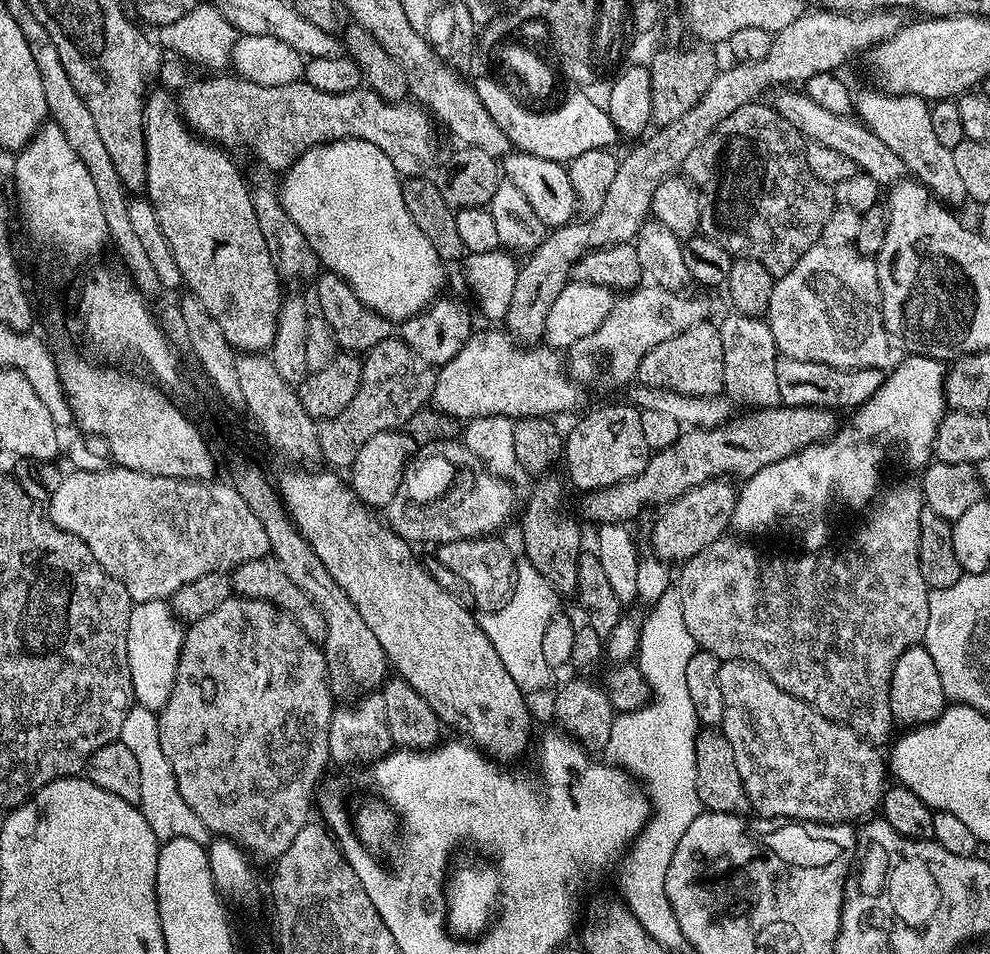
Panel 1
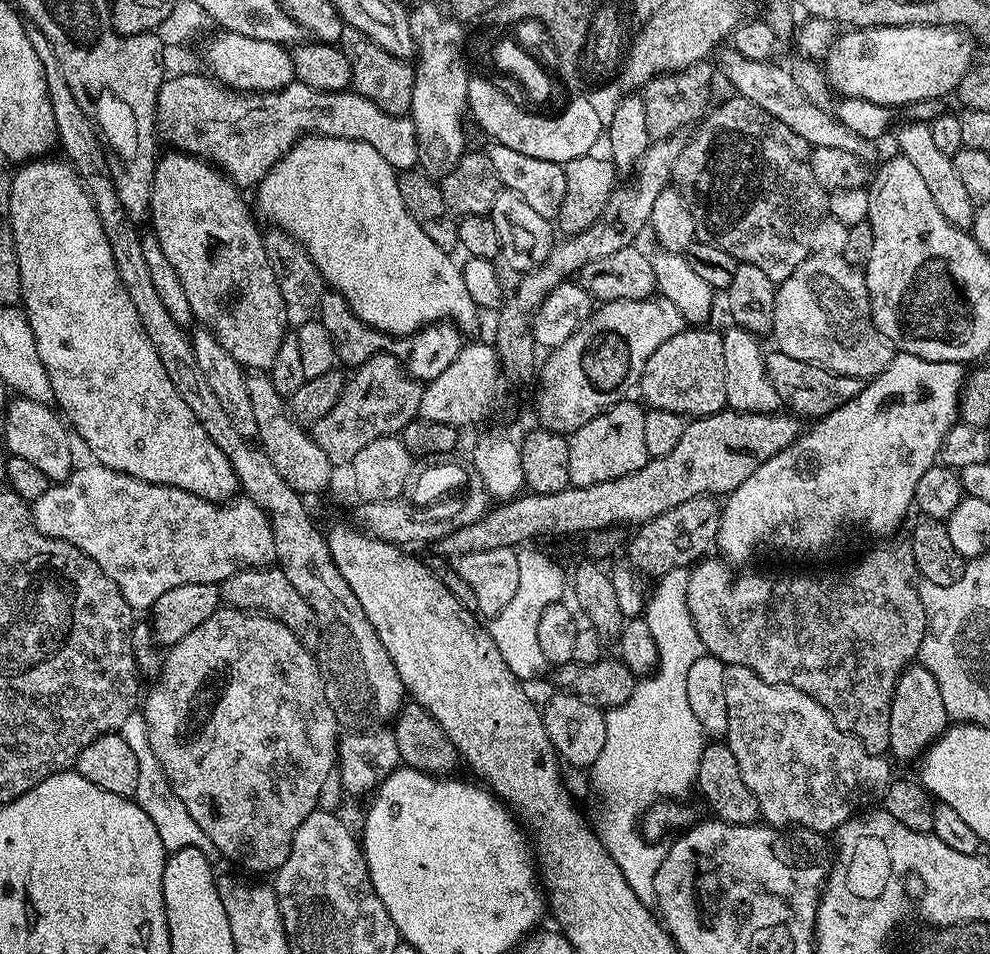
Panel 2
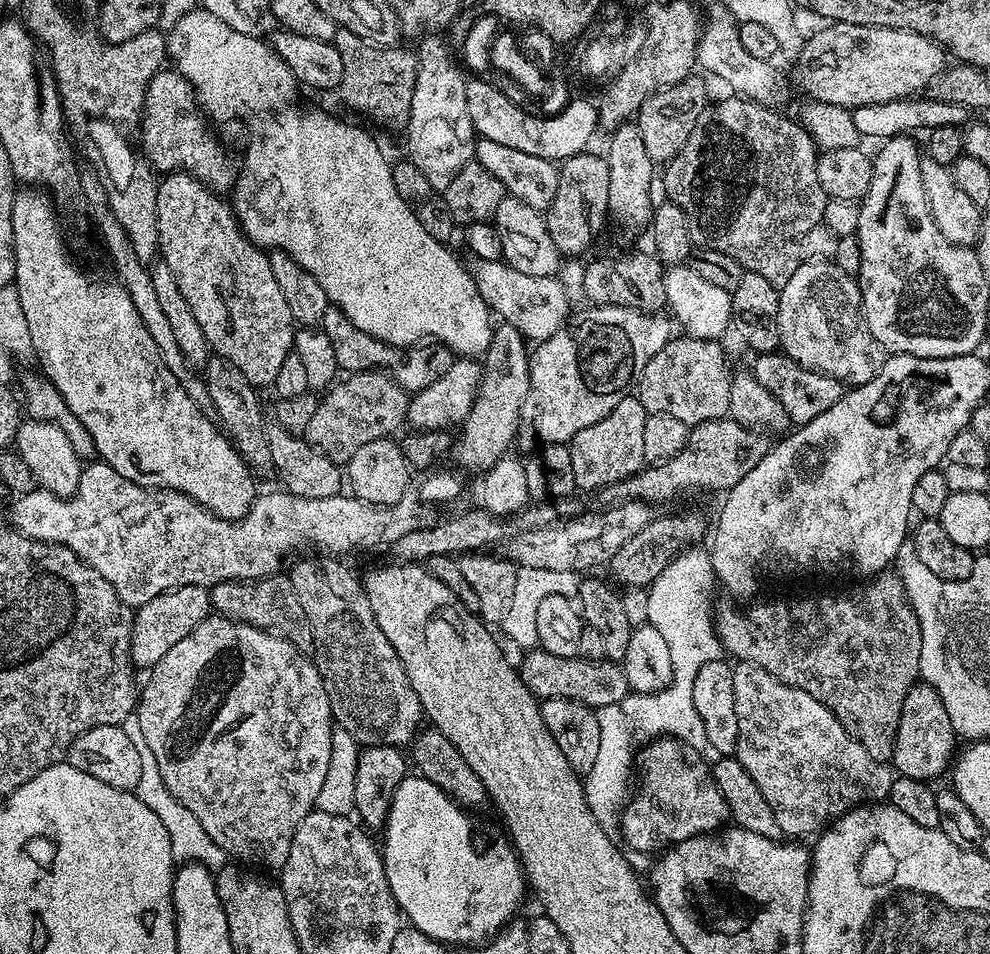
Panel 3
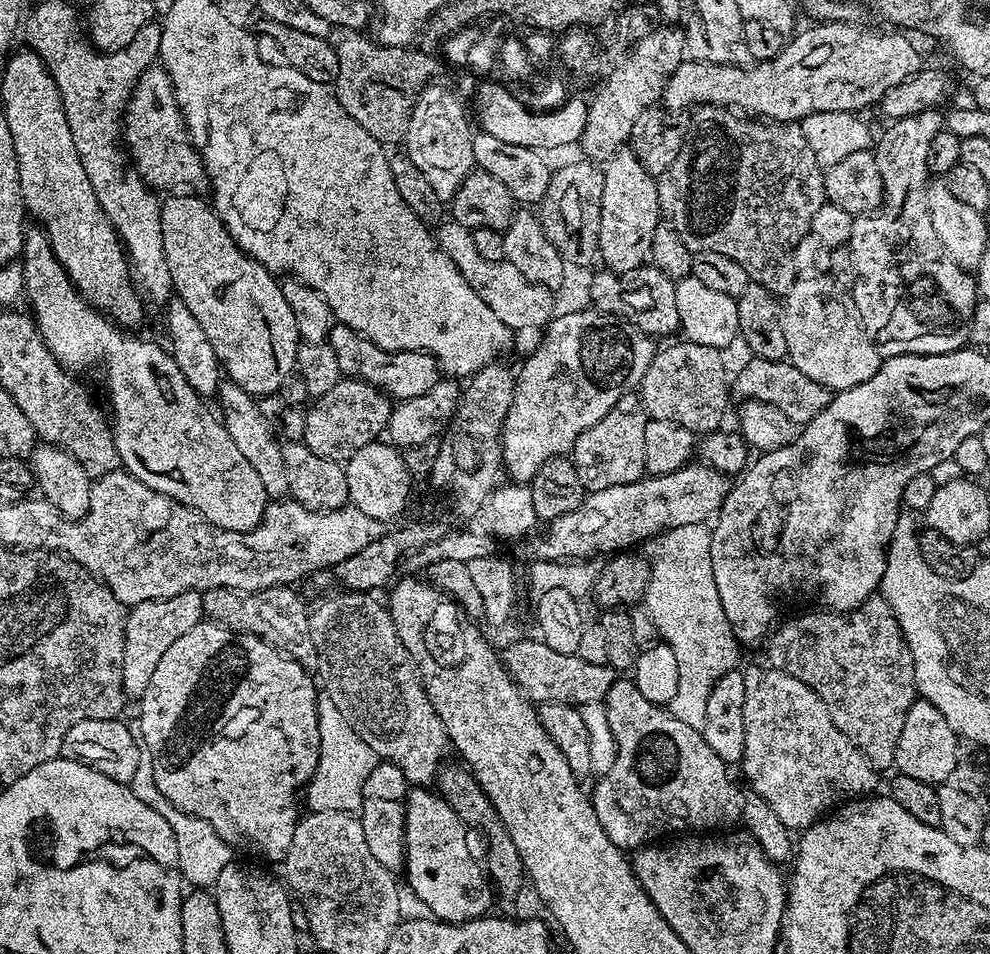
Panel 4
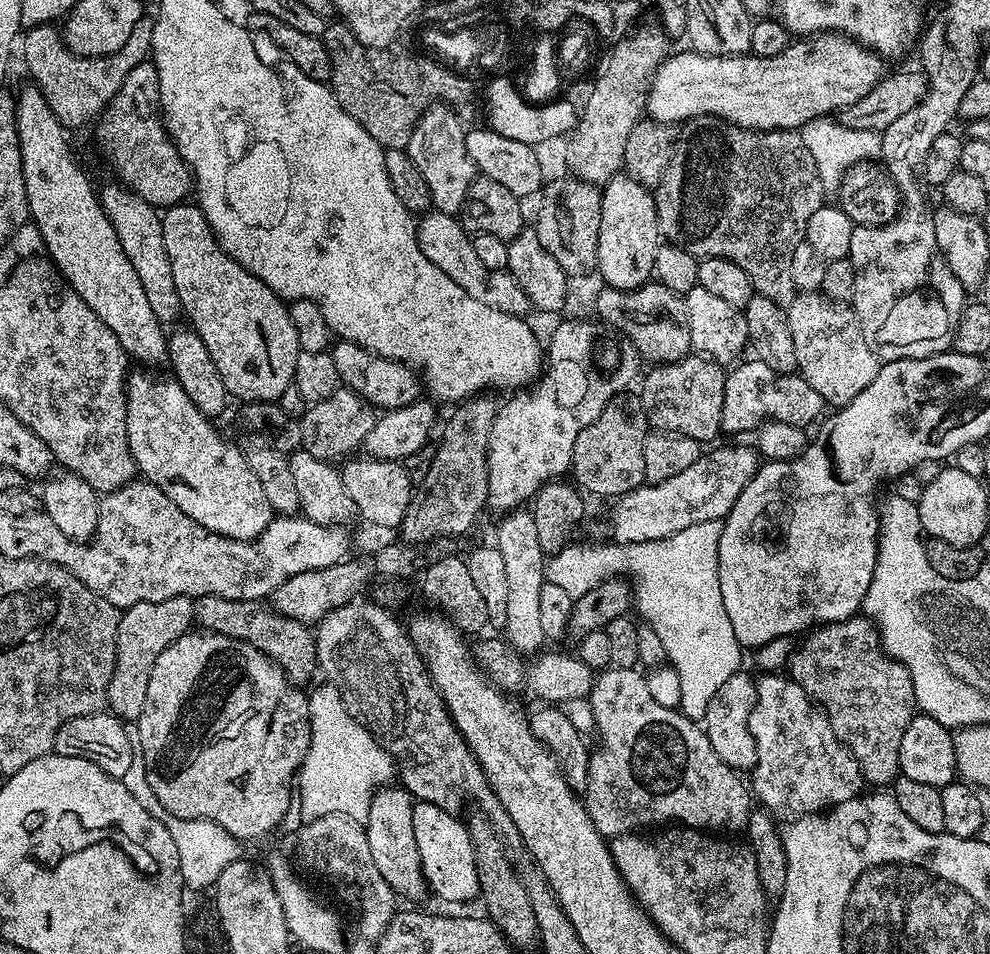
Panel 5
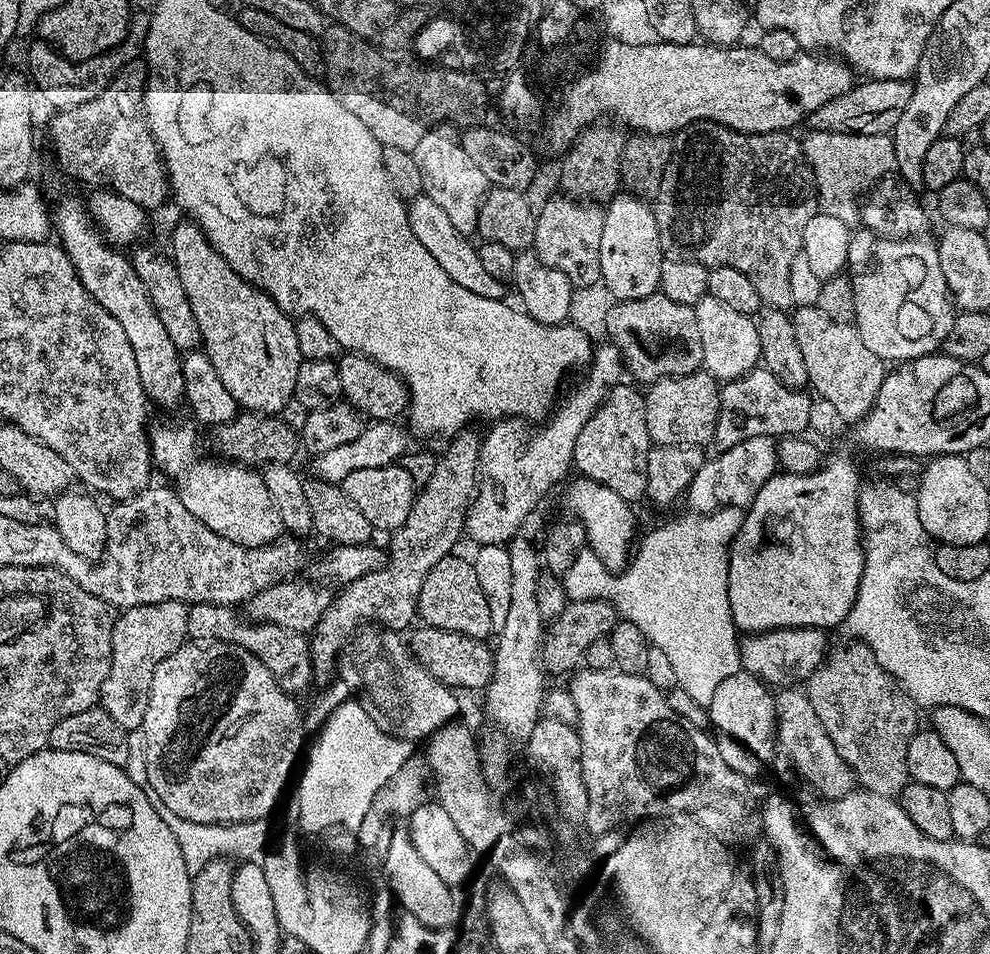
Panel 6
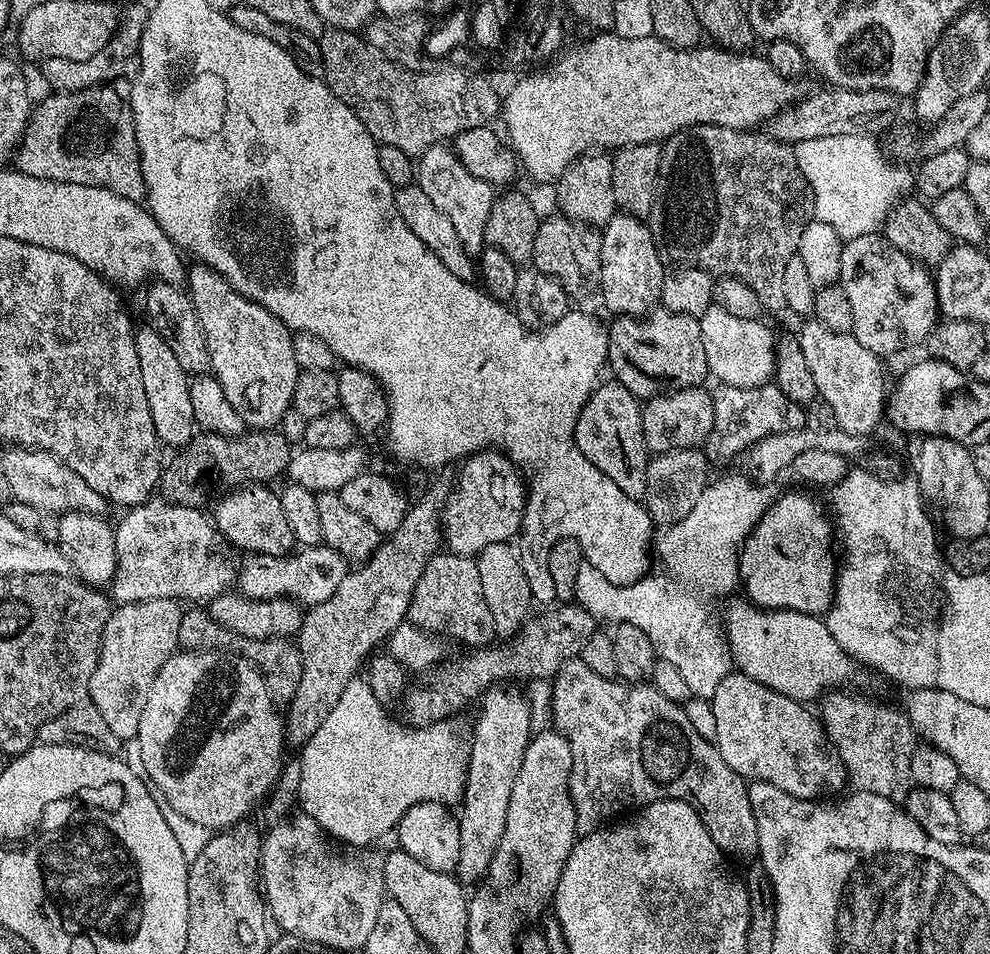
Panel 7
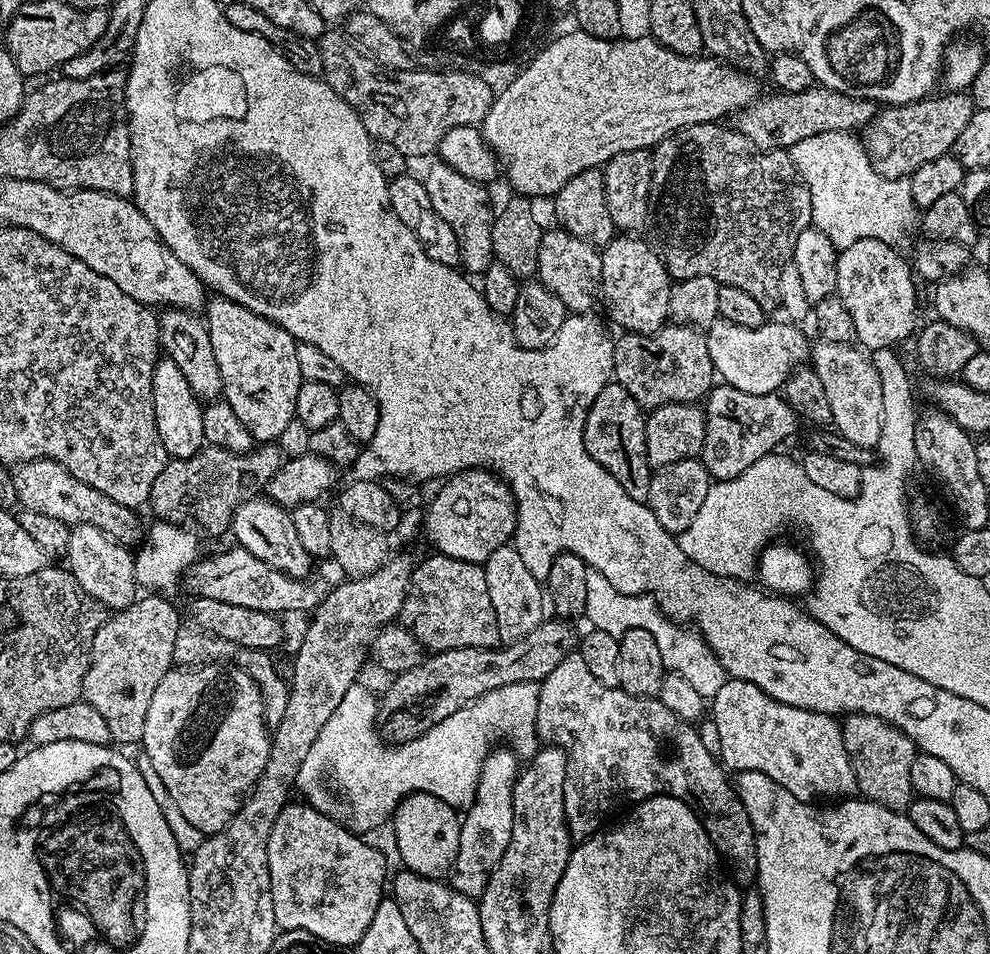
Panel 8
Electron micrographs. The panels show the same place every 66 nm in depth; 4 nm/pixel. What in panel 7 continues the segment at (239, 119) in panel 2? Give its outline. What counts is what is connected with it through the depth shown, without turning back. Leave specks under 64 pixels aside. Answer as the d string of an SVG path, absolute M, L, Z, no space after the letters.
M116 86L87 88L77 92L53 91L44 101L37 103L28 117L28 128L20 140L20 147L14 156L17 169L39 180L78 183L81 186L98 186L112 190L124 198L143 201L146 196L146 182L142 178L140 151L136 141L136 127L132 117L131 103Z

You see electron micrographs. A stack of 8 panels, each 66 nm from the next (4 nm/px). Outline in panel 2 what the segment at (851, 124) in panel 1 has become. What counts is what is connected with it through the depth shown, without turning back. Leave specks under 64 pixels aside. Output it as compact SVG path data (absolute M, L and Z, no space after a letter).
M728 50L724 56L724 76L736 87L735 91L739 95L766 110L766 114L778 118L778 122L786 122L786 126L790 126L790 130L794 130L794 134L798 134L798 138L802 138L813 149L849 152L866 162L872 162L876 156L877 145L850 130L850 126L836 119L831 111L808 102L791 78L790 68L783 63L776 63L767 60L754 62L742 58L742 54L735 50Z

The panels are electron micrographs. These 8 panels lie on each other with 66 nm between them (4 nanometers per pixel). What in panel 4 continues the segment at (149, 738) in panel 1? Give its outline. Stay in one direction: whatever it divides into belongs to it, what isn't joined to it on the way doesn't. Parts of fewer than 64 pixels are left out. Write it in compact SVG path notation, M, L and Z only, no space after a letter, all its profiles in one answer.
M147 754L141 755L138 770L134 770L134 778L130 787L141 802L146 802L146 806L150 806L150 810L162 814L162 818L166 818L166 822L170 822L170 830L174 830L174 842L178 846L178 866L181 877L187 883L189 880L193 889L211 889L215 885L218 874L222 874L222 869L227 864L233 863L233 848L222 838L218 838L218 834L214 830L214 826L210 826L210 822L202 822L202 818L194 818L182 810L178 810L164 797L162 790L158 790L158 786L154 782L154 766L150 766L150 758Z

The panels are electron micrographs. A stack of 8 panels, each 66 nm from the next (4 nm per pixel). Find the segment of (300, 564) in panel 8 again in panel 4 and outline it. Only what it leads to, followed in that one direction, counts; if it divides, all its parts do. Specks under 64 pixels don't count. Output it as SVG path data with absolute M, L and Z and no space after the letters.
M32 226L25 231L22 263L24 296L32 303L31 315L50 354L54 354L58 363L73 374L81 374L87 368L101 368L104 371L112 441L120 459L120 468L138 478L138 482L150 486L150 490L158 490L188 508L193 508L222 530L251 532L254 526L258 526L270 502L266 490L262 490L258 473L250 467L250 462L246 462L245 456L234 443L234 438L230 438L223 420L213 409L211 412L204 405L207 404L205 397L196 393L190 382L186 382L182 370L178 370L178 362L174 362L167 347L163 343L155 344L152 340L143 340L136 336L140 334L133 334L112 323L104 313L97 312L79 295L58 258L54 258L54 250L43 228Z

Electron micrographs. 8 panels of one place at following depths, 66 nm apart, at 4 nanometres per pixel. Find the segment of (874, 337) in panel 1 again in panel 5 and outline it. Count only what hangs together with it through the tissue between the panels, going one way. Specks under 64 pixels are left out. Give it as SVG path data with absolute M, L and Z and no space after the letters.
M819 290L800 292L794 302L787 305L786 311L790 335L794 338L794 354L798 357L798 374L822 394L825 405L849 404L878 378L882 361L870 350L856 313L847 303L831 300Z

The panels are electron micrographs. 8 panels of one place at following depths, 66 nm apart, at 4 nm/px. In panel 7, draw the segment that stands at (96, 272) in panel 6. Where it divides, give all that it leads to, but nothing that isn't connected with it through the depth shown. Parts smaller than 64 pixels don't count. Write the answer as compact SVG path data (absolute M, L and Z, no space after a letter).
M151 326L136 328L136 349L142 370L142 390L146 390L146 402L150 402L150 418L154 418L156 438L161 445L168 447L169 444L172 450L183 449L198 432L194 405L190 402L190 374L182 370L174 350L166 346L162 334L158 334Z

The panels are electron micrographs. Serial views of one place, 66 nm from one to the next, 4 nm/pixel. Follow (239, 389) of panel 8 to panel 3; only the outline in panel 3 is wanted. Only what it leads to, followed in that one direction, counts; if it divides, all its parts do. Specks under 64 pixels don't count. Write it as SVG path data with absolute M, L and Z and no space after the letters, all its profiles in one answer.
M169 172L160 180L158 186L158 242L160 243L159 255L170 266L170 274L174 274L174 282L178 282L178 290L182 290L182 298L186 298L190 306L190 314L194 314L198 326L202 326L202 334L206 334L209 349L215 355L228 360L242 372L253 386L272 386L278 375L278 370L282 367L282 362L293 351L292 338L294 335L294 321L290 314L290 306L286 306L286 298L282 298L282 286L278 286L278 281L274 279L274 270L270 270L268 261L269 253L250 239L240 228L236 221L236 213L232 210L232 205L223 195L217 194L212 189L207 188L201 180L195 180L187 172Z

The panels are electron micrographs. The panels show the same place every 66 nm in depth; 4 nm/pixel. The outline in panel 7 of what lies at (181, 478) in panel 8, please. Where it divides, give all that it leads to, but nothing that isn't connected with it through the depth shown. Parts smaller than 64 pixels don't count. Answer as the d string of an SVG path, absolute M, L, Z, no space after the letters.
M248 430L242 436L222 436L200 432L180 451L172 461L163 465L160 473L159 491L171 504L191 505L200 492L200 483L209 476L224 490L241 486L267 485L275 476L283 477L294 451L294 444L279 430Z

